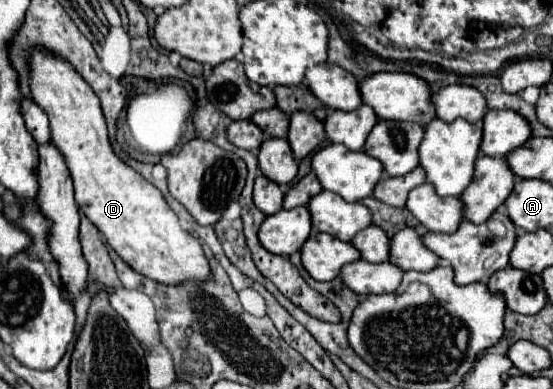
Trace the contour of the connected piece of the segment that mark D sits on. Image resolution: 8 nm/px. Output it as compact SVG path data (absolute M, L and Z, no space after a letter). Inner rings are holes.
M32 51L30 67L32 99L50 119L52 143L64 155L70 169L76 203L106 235L110 247L138 273L160 283L206 279L210 267L200 243L180 227L178 217L166 205L162 193L114 153L100 101L90 85L72 69L72 65L46 51Z

